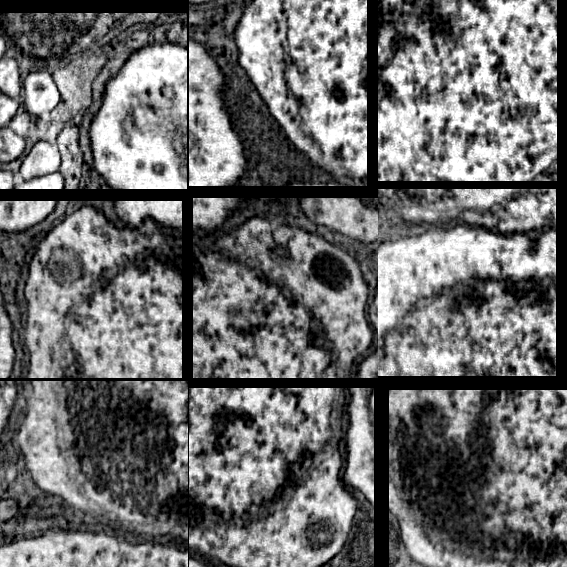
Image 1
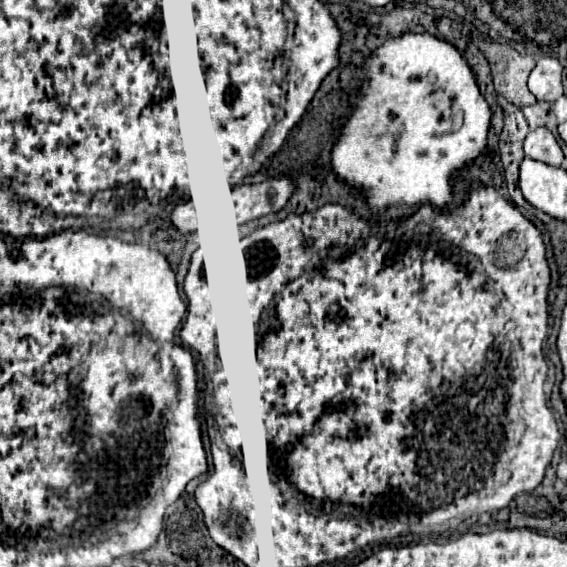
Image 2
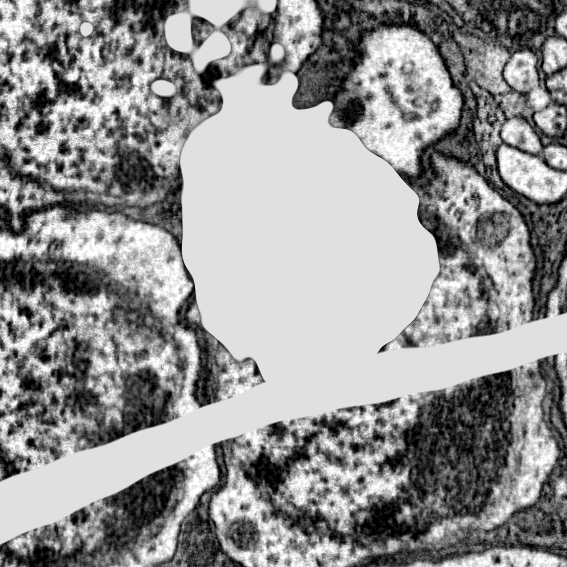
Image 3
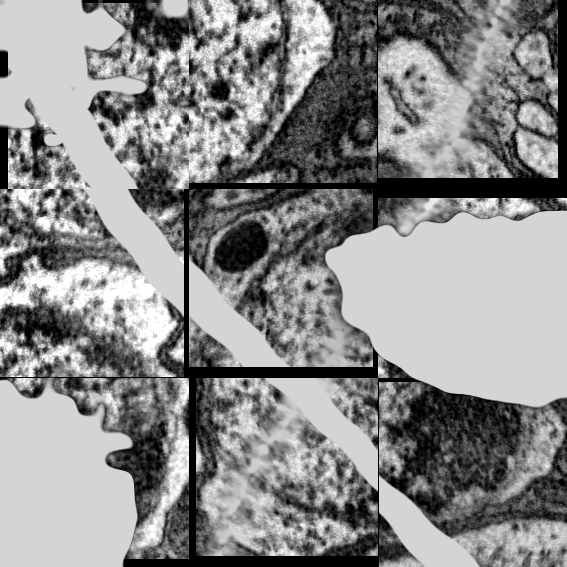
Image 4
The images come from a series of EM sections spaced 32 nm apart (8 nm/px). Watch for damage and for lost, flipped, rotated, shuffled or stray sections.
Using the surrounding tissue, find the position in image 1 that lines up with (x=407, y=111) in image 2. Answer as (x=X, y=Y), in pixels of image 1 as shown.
(x=174, y=126)

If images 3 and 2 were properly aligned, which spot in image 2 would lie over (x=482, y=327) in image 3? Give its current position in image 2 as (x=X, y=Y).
(x=499, y=345)

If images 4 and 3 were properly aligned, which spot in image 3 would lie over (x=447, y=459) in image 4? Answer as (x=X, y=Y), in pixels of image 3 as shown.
(x=437, y=487)

